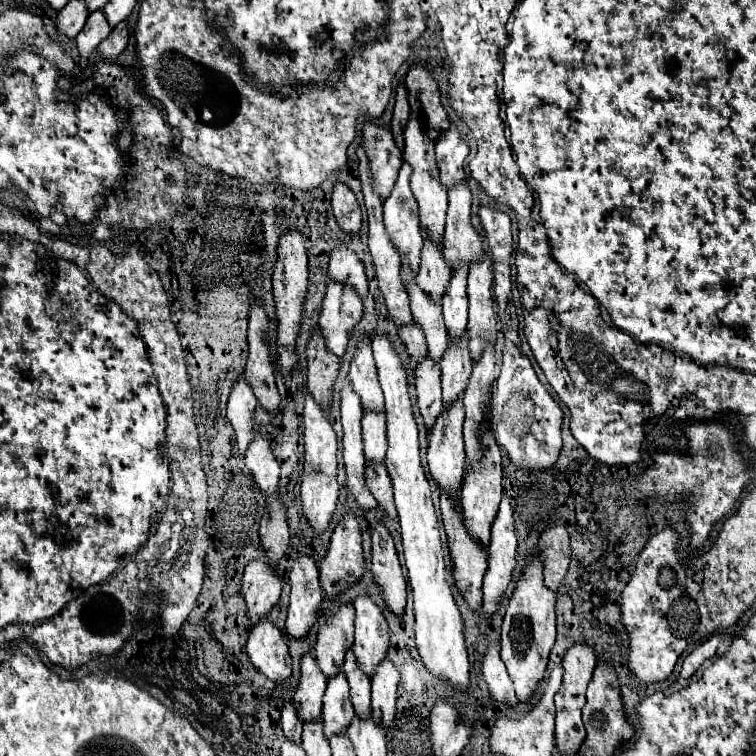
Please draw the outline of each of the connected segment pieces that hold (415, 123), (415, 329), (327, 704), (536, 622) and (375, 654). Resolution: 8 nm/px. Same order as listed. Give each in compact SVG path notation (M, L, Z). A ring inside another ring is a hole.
M411 116L407 126L405 126L405 148L403 148L403 158L405 162L411 164L413 174L411 174L411 192L417 198L419 204L419 218L421 218L421 232L433 240L443 238L443 230L445 230L445 212L447 212L447 188L441 184L439 180L439 172L437 172L437 162L435 162L435 142L433 138L429 138L423 120L419 116Z
M411 322L411 324L403 324L399 328L399 338L405 342L407 346L407 352L411 356L411 368L417 366L417 362L421 360L421 356L425 356L427 348L425 348L425 336L421 332L421 326L417 322Z
M345 672L331 676L327 682L327 692L323 698L323 724L325 736L341 734L347 730L351 718L355 716L353 704L349 700L349 684L345 684Z
M539 554L531 558L525 566L513 594L507 598L507 612L501 626L501 660L507 666L507 672L515 684L517 698L525 702L537 688L537 682L543 678L549 650L555 644L555 598L557 594L549 590L543 582L545 564Z
M359 592L353 600L355 606L355 642L353 652L363 672L373 676L379 660L385 658L389 648L389 624L383 610L367 592Z

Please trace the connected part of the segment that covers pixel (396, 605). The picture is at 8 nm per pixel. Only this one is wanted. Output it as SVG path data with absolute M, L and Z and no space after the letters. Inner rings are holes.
M379 520L371 532L373 536L373 556L371 556L371 570L375 584L381 586L383 598L387 606L395 614L403 614L405 598L407 598L407 584L401 574L401 564L397 558L397 550L393 544L393 536L383 520Z

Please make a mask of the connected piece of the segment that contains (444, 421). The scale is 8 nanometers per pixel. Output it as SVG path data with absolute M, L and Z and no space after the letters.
M461 396L457 402L445 406L445 410L441 412L441 416L437 418L437 424L433 424L433 432L429 432L429 446L427 446L427 462L429 462L429 470L433 480L439 484L439 488L447 490L451 496L457 496L461 490L461 480L465 474L465 450L463 450L463 404L461 404Z

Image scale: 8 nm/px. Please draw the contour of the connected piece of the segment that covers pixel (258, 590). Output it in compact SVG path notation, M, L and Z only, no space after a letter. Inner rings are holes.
M251 560L245 566L243 574L243 596L249 608L249 620L251 624L259 622L261 616L269 614L273 604L281 596L281 576L275 572L275 568L267 562Z

